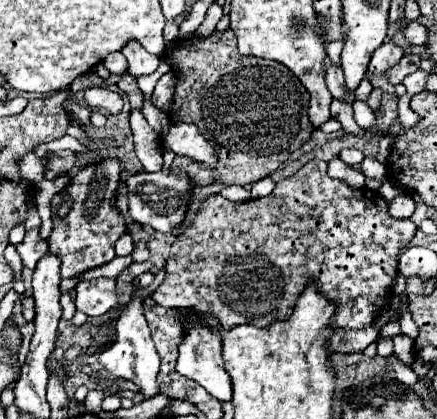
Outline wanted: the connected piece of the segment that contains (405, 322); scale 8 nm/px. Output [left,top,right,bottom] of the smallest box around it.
[400,308,418,340]

